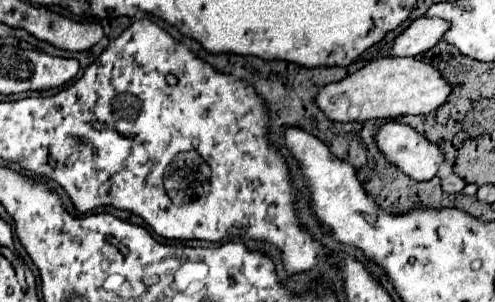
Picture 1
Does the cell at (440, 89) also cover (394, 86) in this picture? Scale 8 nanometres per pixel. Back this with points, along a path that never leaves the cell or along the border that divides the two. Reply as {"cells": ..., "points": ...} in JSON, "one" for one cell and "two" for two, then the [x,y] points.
{"cells":"one","points":[[417,87]]}

